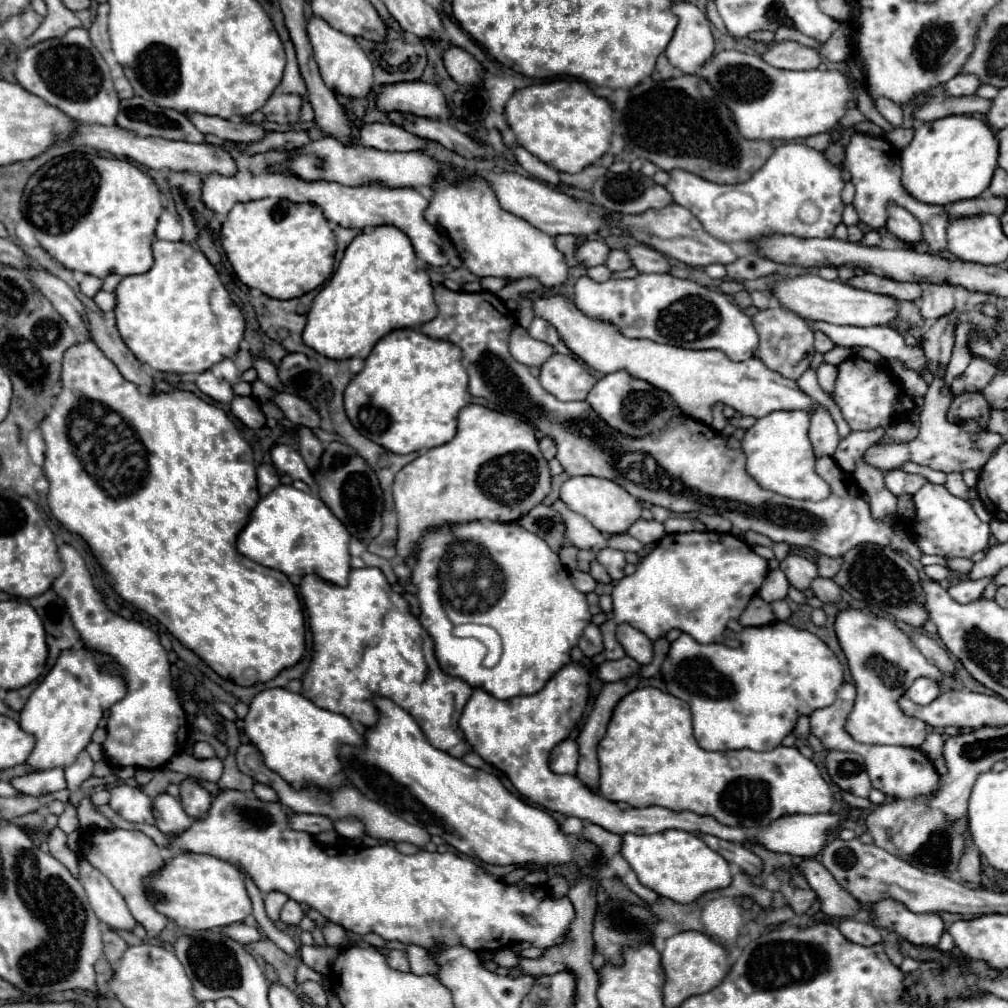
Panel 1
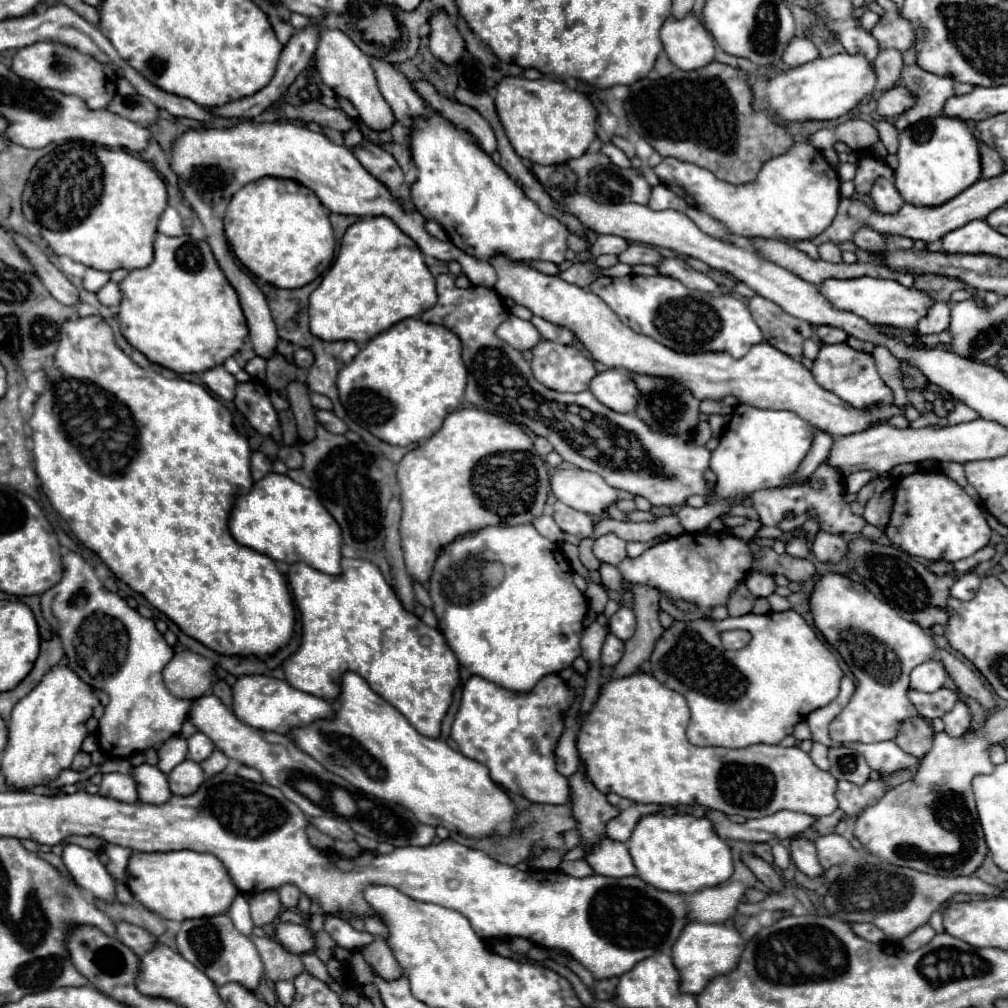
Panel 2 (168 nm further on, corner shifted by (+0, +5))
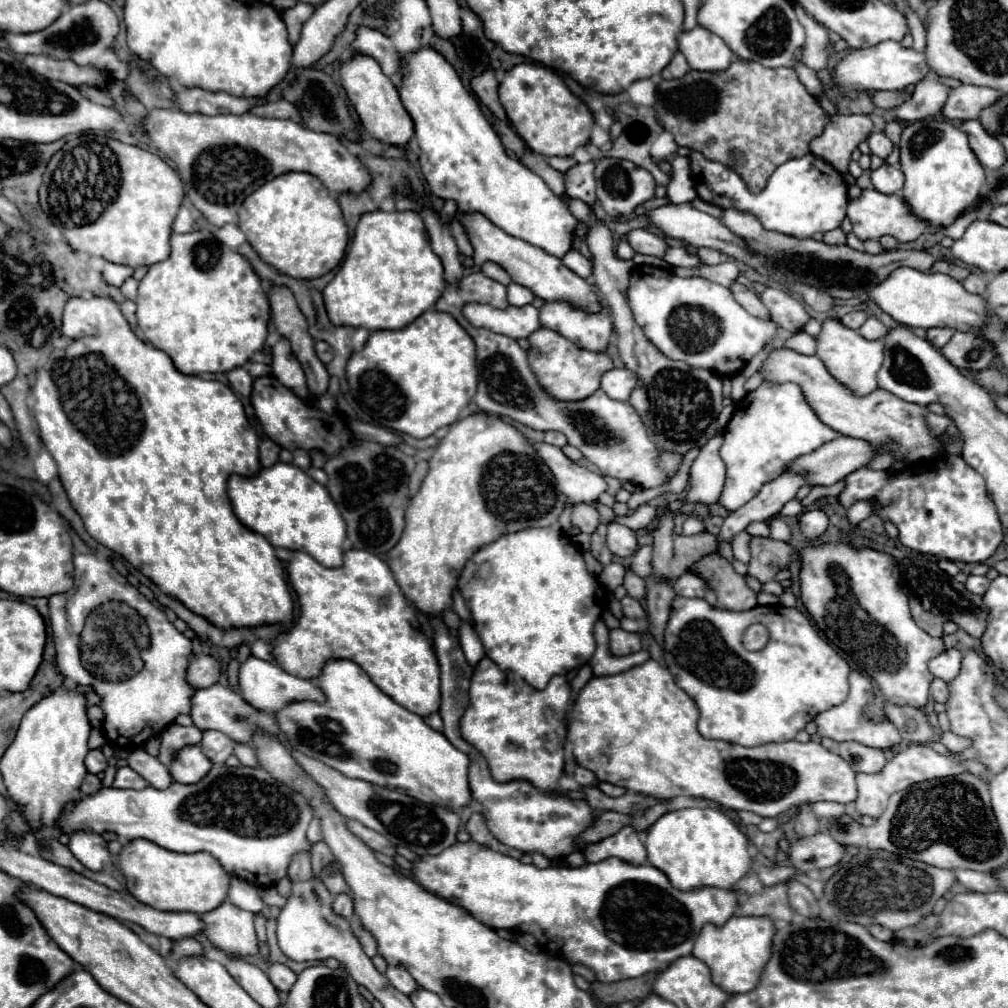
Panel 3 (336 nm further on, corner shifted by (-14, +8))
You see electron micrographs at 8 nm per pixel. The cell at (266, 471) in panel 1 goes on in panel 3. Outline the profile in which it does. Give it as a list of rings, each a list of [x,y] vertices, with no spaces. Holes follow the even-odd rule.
[[[263,439],[259,443],[259,457],[261,457],[261,465],[263,467],[271,467],[273,463],[279,461],[279,451],[281,447],[277,443],[273,443],[271,439]]]

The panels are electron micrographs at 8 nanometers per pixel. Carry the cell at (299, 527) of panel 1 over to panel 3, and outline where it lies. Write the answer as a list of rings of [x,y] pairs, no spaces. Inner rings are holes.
[[[277,461],[271,467],[263,467],[253,477],[231,475],[229,499],[239,521],[261,533],[273,547],[307,551],[315,561],[323,563],[323,567],[339,567],[339,563],[343,563],[343,517],[331,495],[327,495],[327,489],[299,467]]]

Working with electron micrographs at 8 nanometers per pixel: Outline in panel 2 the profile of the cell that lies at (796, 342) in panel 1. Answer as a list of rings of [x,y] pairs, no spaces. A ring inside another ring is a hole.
[[[753,296],[749,300],[749,310],[753,314],[753,320],[759,324],[767,344],[775,346],[793,360],[801,360],[803,342],[813,336],[809,322],[793,318],[791,314],[781,310],[775,302],[763,296]]]

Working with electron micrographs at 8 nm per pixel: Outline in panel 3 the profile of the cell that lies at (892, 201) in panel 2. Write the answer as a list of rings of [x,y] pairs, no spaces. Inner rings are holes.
[[[883,163],[879,169],[871,171],[871,183],[881,193],[899,193],[903,187],[903,171],[897,165]]]

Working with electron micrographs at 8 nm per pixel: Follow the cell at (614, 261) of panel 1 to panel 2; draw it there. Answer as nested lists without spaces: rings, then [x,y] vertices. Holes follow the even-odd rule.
[[[631,244],[625,252],[619,254],[619,262],[625,262],[629,266],[637,266],[637,264],[655,266],[657,258],[661,258],[661,254],[653,246],[645,246],[645,244]]]

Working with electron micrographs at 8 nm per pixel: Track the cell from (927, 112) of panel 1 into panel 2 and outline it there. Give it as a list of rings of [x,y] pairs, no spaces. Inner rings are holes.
[[[897,86],[887,90],[879,102],[877,102],[877,112],[885,118],[891,116],[901,116],[903,112],[907,112],[909,108],[913,108],[917,104],[917,98],[911,90],[907,90],[905,86]]]

